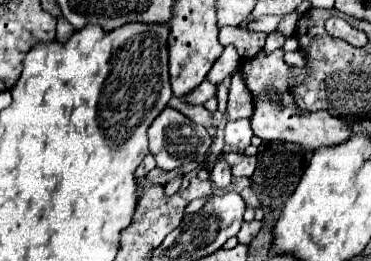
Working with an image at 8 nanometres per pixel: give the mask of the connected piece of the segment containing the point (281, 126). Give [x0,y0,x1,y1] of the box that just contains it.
[239,48,351,150]

